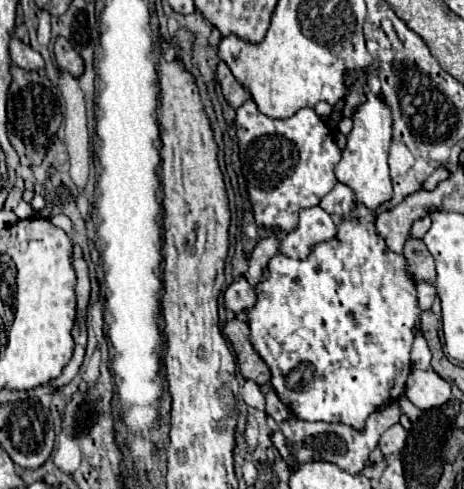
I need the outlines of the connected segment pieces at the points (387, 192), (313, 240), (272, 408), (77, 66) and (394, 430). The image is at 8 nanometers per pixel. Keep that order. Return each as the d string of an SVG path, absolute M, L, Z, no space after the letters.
M370 90L366 92L366 102L352 116L354 128L348 134L348 144L342 150L342 158L334 168L338 182L352 188L356 202L364 204L370 210L376 210L380 204L392 198L392 182L388 170L388 148L392 140L392 118L388 106L376 98Z
M320 206L304 208L300 212L300 224L294 232L286 234L280 242L280 252L288 258L306 260L312 252L312 246L334 238L338 232L330 214L326 214Z
M270 390L266 394L266 414L272 416L276 422L282 422L282 420L286 420L286 418L292 416L290 410L288 410L288 406L276 396L274 390Z
M62 36L56 38L54 42L54 56L56 56L56 62L62 70L70 72L72 76L80 76L84 72L84 64L82 64L82 58L78 56L78 52L74 52L74 48L70 46L70 42Z
M394 424L392 428L388 428L382 438L380 438L380 448L384 452L384 456L388 454L394 454L394 452L400 452L402 446L406 442L406 430L402 428L402 424Z

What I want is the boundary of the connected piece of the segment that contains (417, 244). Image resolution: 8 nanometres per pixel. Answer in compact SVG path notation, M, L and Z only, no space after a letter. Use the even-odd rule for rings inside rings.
M408 238L404 246L404 258L408 260L408 274L416 282L428 282L432 284L436 280L436 270L434 270L434 258L426 250L422 240Z

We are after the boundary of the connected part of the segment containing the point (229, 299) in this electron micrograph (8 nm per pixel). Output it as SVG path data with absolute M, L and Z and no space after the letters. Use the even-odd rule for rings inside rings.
M240 278L236 282L232 282L226 292L224 292L224 306L228 310L232 310L234 314L248 310L256 304L256 292L254 288L246 282L246 278Z

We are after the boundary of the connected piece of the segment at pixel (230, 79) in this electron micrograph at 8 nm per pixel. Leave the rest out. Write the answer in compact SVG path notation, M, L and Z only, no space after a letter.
M218 62L218 70L216 70L216 80L220 82L220 88L222 88L222 94L224 94L224 100L228 102L228 106L232 106L234 110L238 106L242 106L250 96L248 92L236 82L236 78L232 76L230 68L224 64L224 62Z

